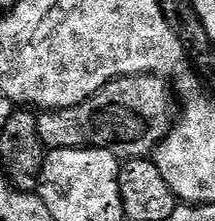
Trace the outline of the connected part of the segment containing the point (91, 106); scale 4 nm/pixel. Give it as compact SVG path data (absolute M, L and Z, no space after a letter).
M140 73L108 82L76 107L47 109L37 118L38 134L47 150L107 149L119 159L146 159L175 124L176 94L165 77Z

